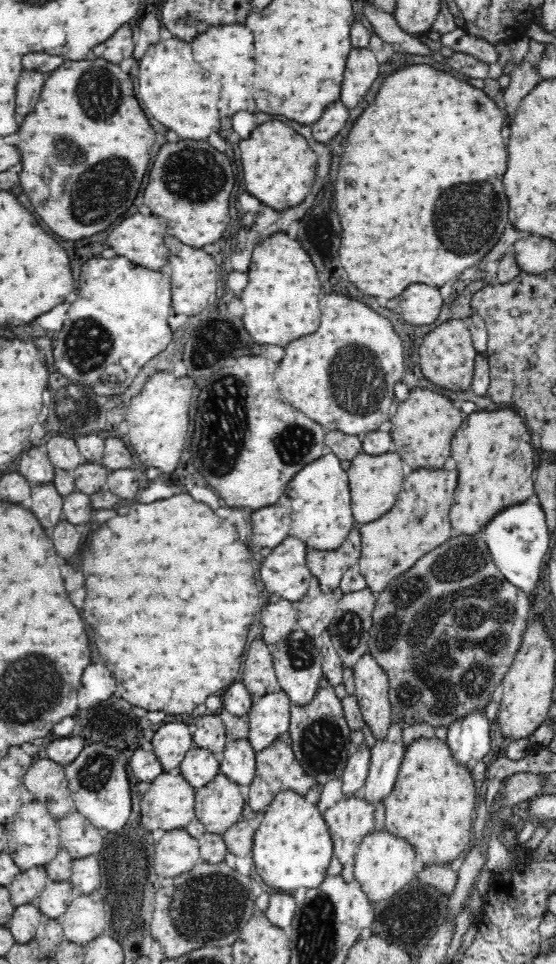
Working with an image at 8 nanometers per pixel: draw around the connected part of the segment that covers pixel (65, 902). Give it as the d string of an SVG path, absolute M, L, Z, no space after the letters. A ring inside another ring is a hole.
M69 880L49 881L44 892L40 894L36 906L45 918L59 920L76 895L76 890L72 888Z

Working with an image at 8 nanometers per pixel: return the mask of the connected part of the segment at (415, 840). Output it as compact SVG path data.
M418 738L414 740L410 746L405 746L405 756L399 771L399 774L396 778L394 784L394 790L386 796L383 800L383 805L385 806L385 823L387 831L398 838L407 840L414 847L415 854L418 854L418 858L422 860L422 864L425 866L432 866L432 864L455 864L455 859L462 854L466 849L466 846L472 841L473 837L473 819L475 817L476 810L476 791L474 788L474 781L472 780L471 772L462 766L456 761L454 761L454 755L452 751L448 748L447 741L441 741L440 739L434 738Z

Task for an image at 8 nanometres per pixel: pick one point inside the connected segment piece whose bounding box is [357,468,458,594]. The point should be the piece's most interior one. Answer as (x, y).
(391, 545)

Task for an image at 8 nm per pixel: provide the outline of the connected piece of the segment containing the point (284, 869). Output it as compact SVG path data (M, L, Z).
M293 790L279 792L264 811L264 818L255 830L251 855L256 872L270 888L274 888L274 892L291 893L300 886L307 889L318 888L327 876L326 869L330 866L333 855L333 842L323 813L318 810L317 805L306 801L304 796Z

